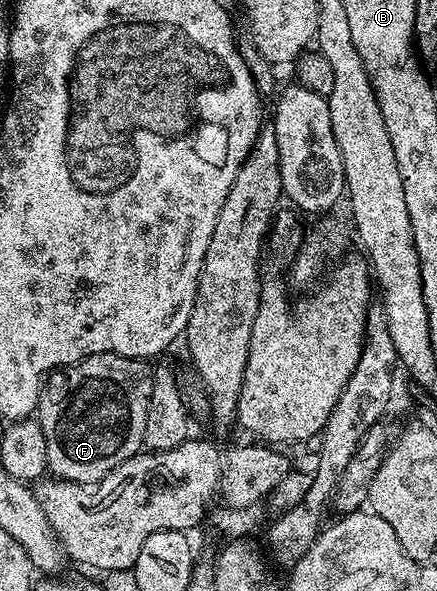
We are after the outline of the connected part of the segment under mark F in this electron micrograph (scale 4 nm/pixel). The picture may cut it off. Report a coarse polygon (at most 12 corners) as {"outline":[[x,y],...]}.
{"outline":[[94,354],[47,375],[47,469],[100,482],[143,450],[152,367]]}

